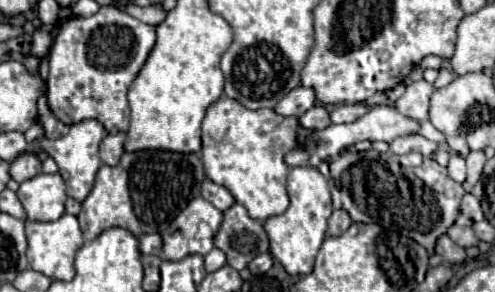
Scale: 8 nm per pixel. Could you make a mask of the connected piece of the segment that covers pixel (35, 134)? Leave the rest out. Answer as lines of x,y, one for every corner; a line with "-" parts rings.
35,123
33,127
29,127
29,129
25,131
25,139
27,139
29,145
33,145
35,141
41,141
43,137
45,137
45,129
43,129
41,123

